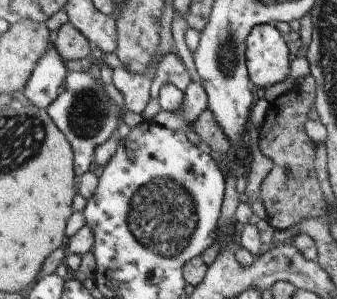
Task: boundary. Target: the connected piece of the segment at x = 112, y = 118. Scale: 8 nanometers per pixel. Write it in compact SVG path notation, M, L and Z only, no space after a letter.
M88 70L69 73L59 97L56 97L46 110L57 127L68 137L75 151L78 176L93 169L97 147L117 134L119 123L125 123L132 129L143 121L140 114L129 111L128 107L119 107L119 103L115 103L115 99L107 95L103 79L100 76L95 77Z

